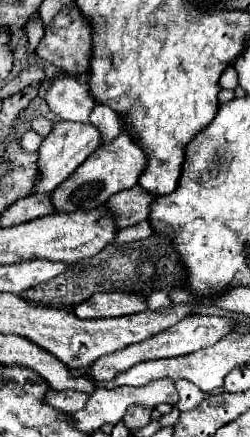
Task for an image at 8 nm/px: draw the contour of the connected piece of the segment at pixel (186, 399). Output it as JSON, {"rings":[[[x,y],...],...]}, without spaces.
{"rings":[[[177,379],[175,386],[179,393],[179,402],[175,408],[181,412],[195,410],[195,406],[199,406],[203,402],[203,398],[209,396],[207,392],[201,391],[196,385],[185,379]]]}

